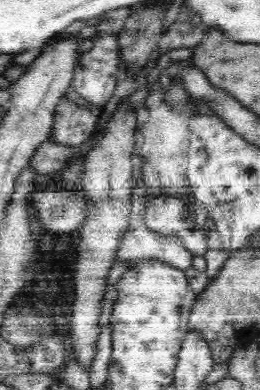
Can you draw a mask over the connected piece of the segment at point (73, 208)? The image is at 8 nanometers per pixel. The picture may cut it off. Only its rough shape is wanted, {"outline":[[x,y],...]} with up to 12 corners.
{"outline":[[37,191],[43,229],[71,233],[89,219],[83,191]]}

